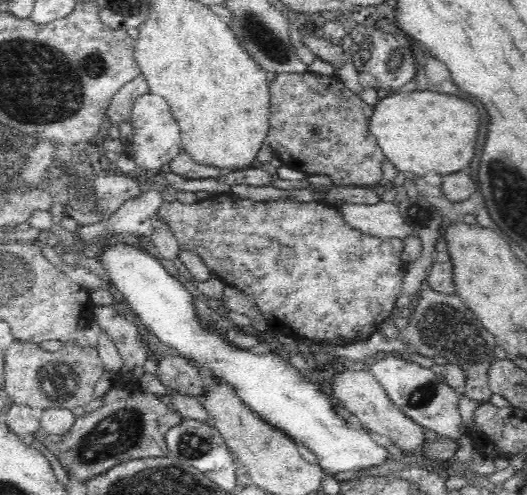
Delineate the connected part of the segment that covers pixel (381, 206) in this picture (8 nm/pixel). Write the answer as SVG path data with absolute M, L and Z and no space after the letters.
M387 198L374 205L343 203L339 209L344 213L345 220L353 225L353 228L364 232L366 235L377 237L378 239L394 238L401 240L407 238L407 236L416 236L412 225L401 216L398 205L390 203Z

